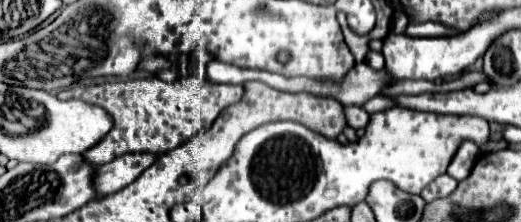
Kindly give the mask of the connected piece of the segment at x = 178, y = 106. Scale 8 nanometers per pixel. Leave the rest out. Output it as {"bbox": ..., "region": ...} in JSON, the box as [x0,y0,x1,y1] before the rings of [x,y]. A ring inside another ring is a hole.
{"bbox":[57,76,245,166],"region":[[[187,76],[187,78],[177,78],[175,82],[163,82],[159,78],[141,78],[141,80],[127,80],[127,82],[109,82],[99,86],[79,86],[79,88],[61,90],[57,96],[61,100],[79,98],[83,102],[101,106],[111,114],[113,128],[107,132],[103,140],[99,140],[99,144],[83,152],[85,162],[89,162],[91,166],[101,166],[127,152],[163,154],[187,142],[193,134],[201,130],[209,130],[215,118],[227,106],[239,102],[243,94],[245,94],[243,86],[207,84],[207,82],[203,84],[201,78]],[[143,88],[149,90],[143,92]],[[143,94],[145,94],[145,108],[143,108]]]}

